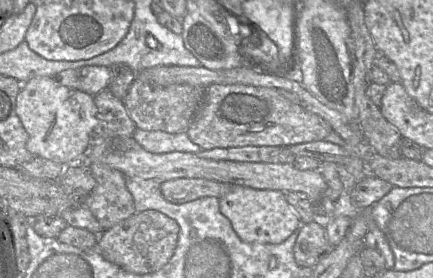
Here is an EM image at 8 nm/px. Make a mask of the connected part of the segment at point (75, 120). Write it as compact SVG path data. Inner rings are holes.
M53 76L34 77L22 84L16 98L16 112L28 133L26 146L33 156L65 165L84 161L92 145L91 132L96 124L94 96L61 85Z

